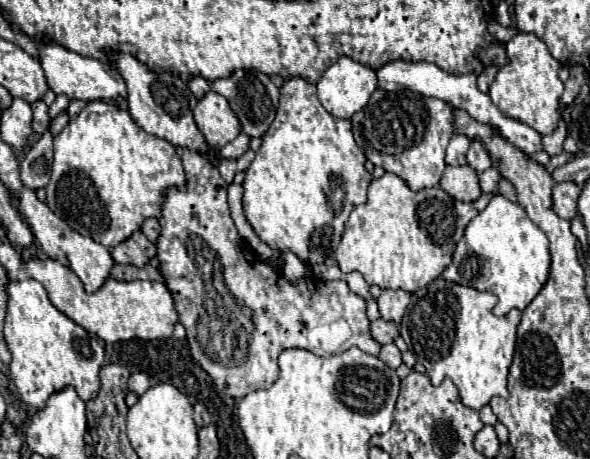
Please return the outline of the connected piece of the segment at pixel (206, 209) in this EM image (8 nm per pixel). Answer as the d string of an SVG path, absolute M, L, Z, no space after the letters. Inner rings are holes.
M178 149L178 153L188 177L188 191L182 193L172 189L168 193L168 201L162 209L162 233L158 237L156 249L160 259L160 273L168 281L180 323L186 327L186 341L190 345L192 359L212 377L218 393L242 399L258 389L268 389L278 379L278 355L284 349L306 349L320 357L332 357L344 353L350 347L358 347L364 353L378 355L380 345L368 333L370 321L366 317L366 301L352 293L344 281L320 281L308 277L292 285L264 261L256 259L254 253L246 247L244 239L238 235L230 217L226 203L228 185L220 177L218 169L212 169L204 157L188 153L188 149ZM196 259L214 259L214 265L222 265L222 279L214 279L208 287L202 279L202 269Z

